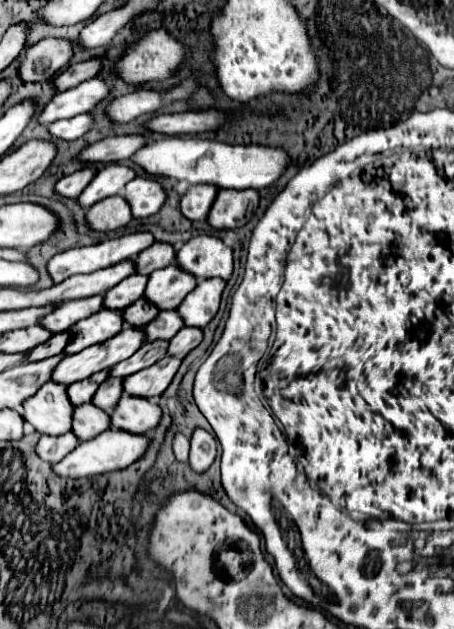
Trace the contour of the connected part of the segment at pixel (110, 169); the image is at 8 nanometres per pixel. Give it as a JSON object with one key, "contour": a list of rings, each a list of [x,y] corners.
{"contour":[[[108,165],[102,171],[96,173],[96,177],[90,181],[90,185],[84,189],[84,193],[78,199],[78,205],[82,209],[92,207],[94,203],[106,199],[106,197],[114,197],[114,195],[122,195],[122,189],[128,181],[132,181],[136,177],[136,173],[130,167],[124,165]]]}

